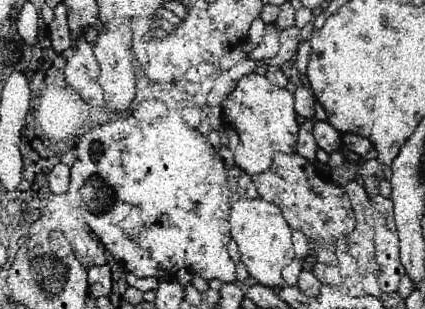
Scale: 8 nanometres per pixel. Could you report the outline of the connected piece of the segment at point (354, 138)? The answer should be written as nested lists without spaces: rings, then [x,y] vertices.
[[[345,134],[345,136],[343,136],[343,142],[345,142],[345,146],[347,146],[351,152],[355,152],[355,154],[359,154],[359,156],[365,156],[367,150],[371,148],[371,144],[369,144],[365,138],[357,136],[357,134]]]

